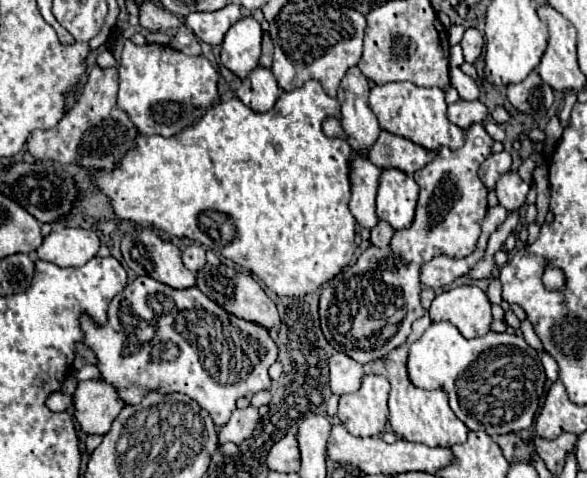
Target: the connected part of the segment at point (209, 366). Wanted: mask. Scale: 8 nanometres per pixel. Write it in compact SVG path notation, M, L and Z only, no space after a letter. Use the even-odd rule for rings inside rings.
M138 276L110 302L108 322L104 326L94 326L88 316L82 316L80 322L84 328L84 342L98 356L102 380L112 384L126 404L138 404L152 390L162 394L182 392L196 400L212 416L216 426L224 426L236 410L238 398L250 400L256 392L270 390L268 368L278 360L278 346L270 330L256 322L242 322L242 318L226 314L222 306L206 298L196 286L176 290L150 276Z

